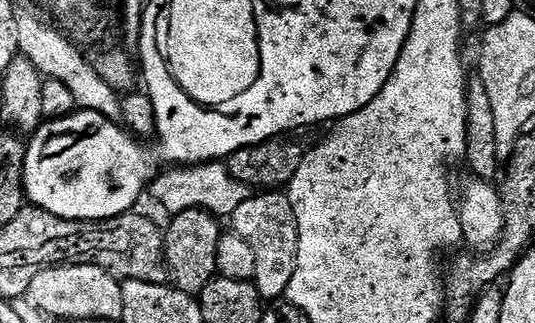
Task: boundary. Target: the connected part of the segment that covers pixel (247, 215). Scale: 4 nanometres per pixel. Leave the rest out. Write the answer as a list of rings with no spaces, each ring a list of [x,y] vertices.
[[[253,194],[229,217],[230,227],[245,238],[257,254],[254,285],[264,301],[275,302],[286,297],[289,282],[299,265],[299,227],[295,207],[283,194]]]

